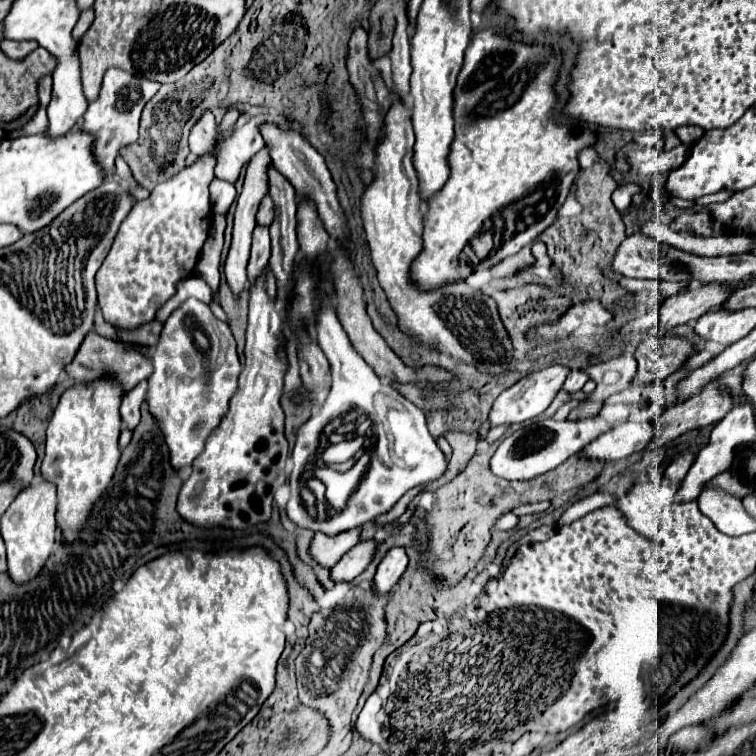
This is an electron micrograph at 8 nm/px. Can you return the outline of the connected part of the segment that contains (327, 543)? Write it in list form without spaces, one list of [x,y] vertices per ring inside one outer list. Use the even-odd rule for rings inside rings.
[[[357,528],[351,530],[351,532],[343,532],[343,534],[335,536],[335,538],[329,538],[329,536],[323,536],[323,534],[315,534],[313,540],[311,540],[311,546],[309,546],[309,554],[319,566],[331,568],[357,542],[359,542],[359,530]]]

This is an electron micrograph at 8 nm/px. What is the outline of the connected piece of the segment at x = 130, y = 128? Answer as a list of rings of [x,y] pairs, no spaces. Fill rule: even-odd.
[[[109,68],[105,72],[101,92],[99,92],[97,100],[89,102],[89,108],[83,114],[85,124],[81,128],[97,136],[95,156],[97,156],[99,164],[103,164],[103,172],[105,172],[107,178],[111,178],[111,172],[113,172],[115,158],[117,158],[119,150],[137,140],[141,110],[143,110],[145,102],[149,102],[149,98],[155,96],[159,86],[161,86],[159,82],[153,82],[153,80],[147,80],[147,78],[141,78],[141,76],[133,76],[133,74],[129,74],[125,70],[119,70],[119,68]]]

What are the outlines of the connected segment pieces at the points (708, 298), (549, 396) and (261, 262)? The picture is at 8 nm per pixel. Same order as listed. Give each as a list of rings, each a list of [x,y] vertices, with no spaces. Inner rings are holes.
[[[701,284],[697,290],[679,292],[663,302],[659,320],[665,328],[697,320],[705,312],[723,306],[735,288],[731,284]]]
[[[555,364],[555,366],[549,366],[545,370],[539,370],[539,372],[533,372],[533,374],[525,376],[525,378],[521,378],[517,384],[513,384],[505,392],[501,392],[497,396],[497,400],[493,402],[493,408],[489,412],[489,424],[491,424],[491,428],[501,426],[501,424],[525,422],[529,418],[539,416],[551,404],[551,400],[555,398],[557,390],[563,386],[567,372],[569,372],[569,368]]]
[[[255,228],[253,232],[253,246],[251,246],[251,258],[247,264],[247,280],[249,286],[253,286],[265,272],[271,256],[271,240],[269,240],[269,228]]]

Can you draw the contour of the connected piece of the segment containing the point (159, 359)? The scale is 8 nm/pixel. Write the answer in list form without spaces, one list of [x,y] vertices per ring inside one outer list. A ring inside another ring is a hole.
[[[185,300],[185,304],[181,304],[181,308],[177,308],[165,322],[159,342],[151,354],[151,362],[153,374],[149,376],[145,400],[169,448],[169,464],[175,472],[181,472],[183,468],[189,468],[193,460],[203,452],[207,438],[219,426],[221,418],[229,408],[231,396],[237,392],[237,378],[241,374],[241,364],[235,352],[235,338],[229,326],[217,320],[207,304],[199,300]]]

